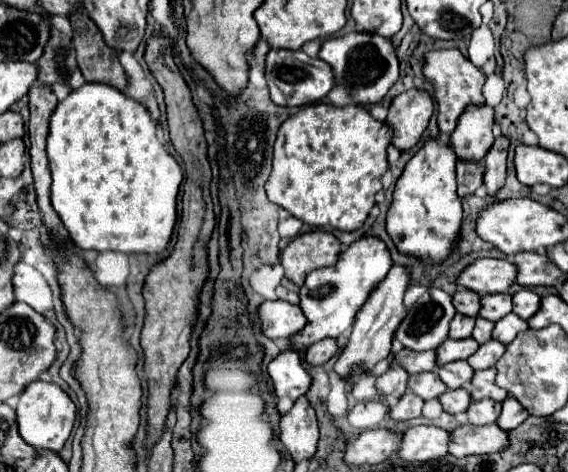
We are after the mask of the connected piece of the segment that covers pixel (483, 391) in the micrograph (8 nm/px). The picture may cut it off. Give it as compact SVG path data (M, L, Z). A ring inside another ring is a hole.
M484 369L484 371L476 371L474 377L472 377L472 391L470 391L470 397L474 401L480 401L480 399L494 399L498 403L502 403L508 393L504 389L500 389L496 383L494 383L494 377L496 377L496 369Z

